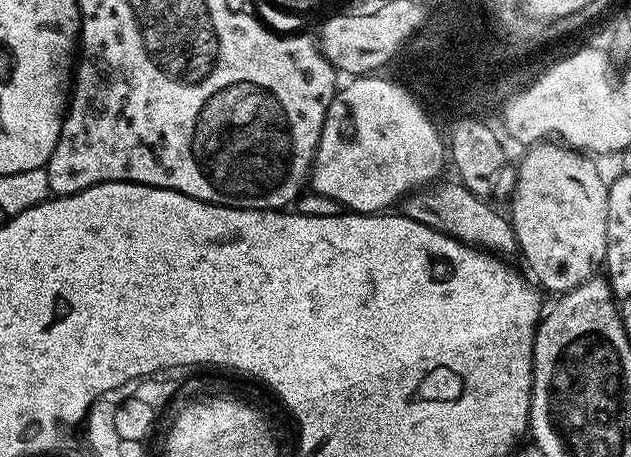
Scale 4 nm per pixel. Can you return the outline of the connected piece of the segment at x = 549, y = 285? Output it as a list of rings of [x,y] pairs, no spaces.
[[[554,141],[533,144],[519,160],[508,218],[517,250],[545,292],[559,295],[570,291],[603,264],[609,195],[608,183],[595,163],[591,156]]]

